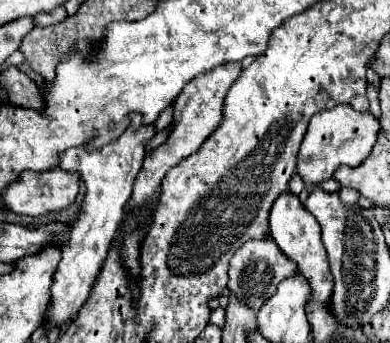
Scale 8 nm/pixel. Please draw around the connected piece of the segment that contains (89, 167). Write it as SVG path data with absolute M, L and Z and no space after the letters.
M131 115L131 125L125 129L125 133L121 133L119 139L103 145L103 147L95 147L95 149L87 149L87 147L71 147L67 149L67 153L63 153L61 161L65 171L77 171L81 173L81 179L87 187L87 193L85 193L85 199L81 203L81 209L79 209L79 215L77 215L77 221L73 223L71 227L71 237L69 237L69 243L61 249L63 251L63 257L59 261L59 267L55 271L55 277L53 277L53 287L51 287L51 311L49 311L49 321L51 325L59 325L61 321L69 321L77 315L77 311L81 309L81 305L85 303L85 299L89 297L93 285L95 285L95 279L107 259L107 251L111 249L111 239L117 235L119 231L119 225L123 223L123 217L125 217L125 205L127 205L127 199L131 197L131 187L133 187L133 179L135 175L139 173L141 165L143 165L143 159L145 159L145 143L155 135L155 127L151 125L143 125L141 123L141 117L139 115Z

